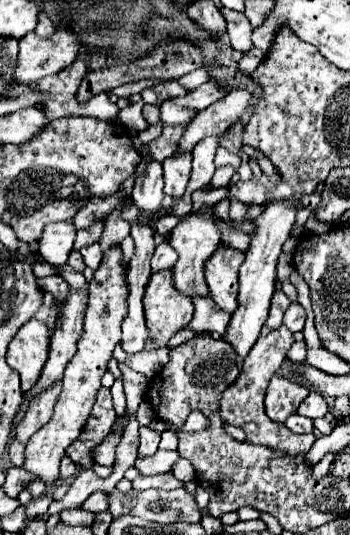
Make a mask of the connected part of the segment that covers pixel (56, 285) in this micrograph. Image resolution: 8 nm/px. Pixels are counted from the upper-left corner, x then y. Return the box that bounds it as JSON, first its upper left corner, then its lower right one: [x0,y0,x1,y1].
[40,275,70,303]

